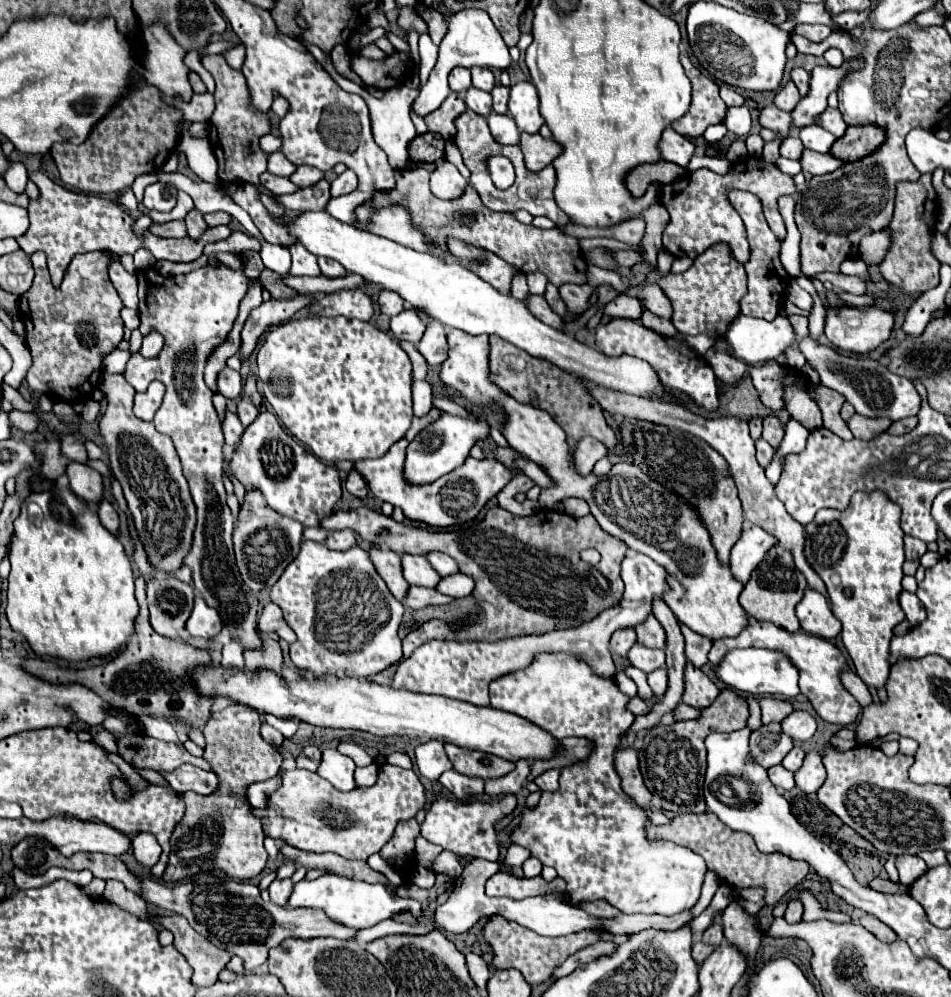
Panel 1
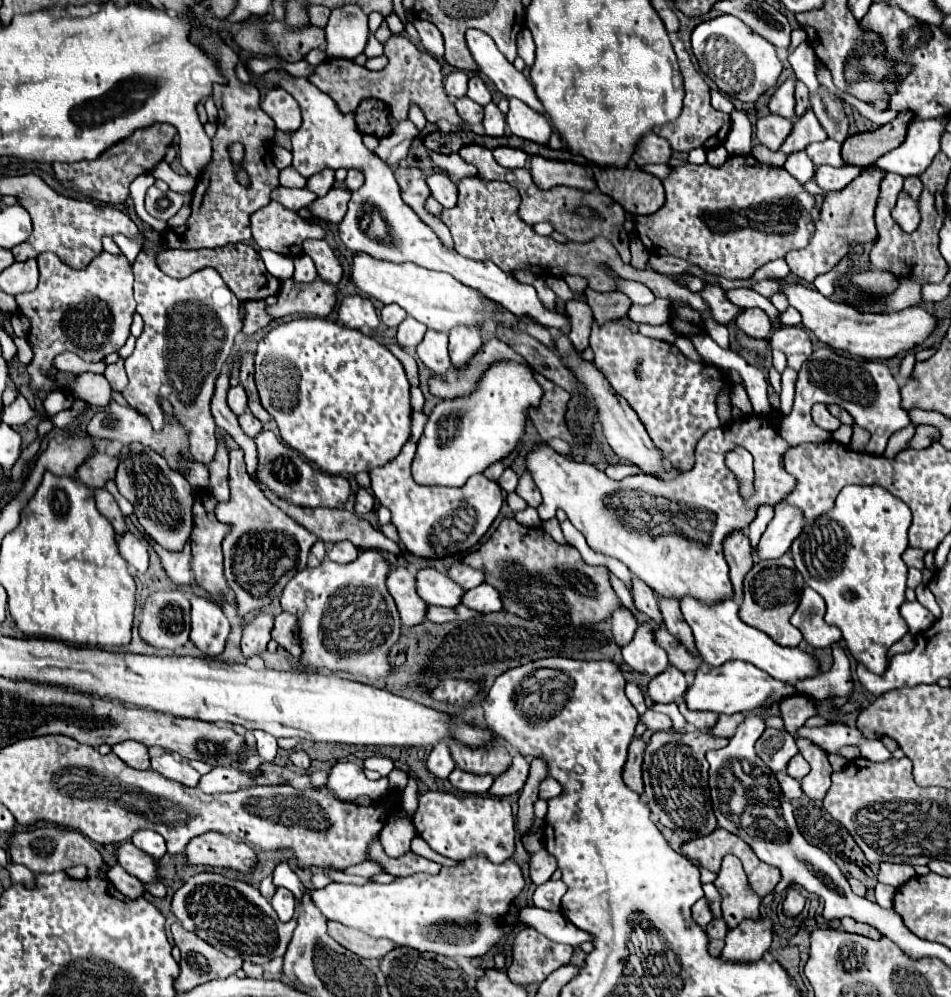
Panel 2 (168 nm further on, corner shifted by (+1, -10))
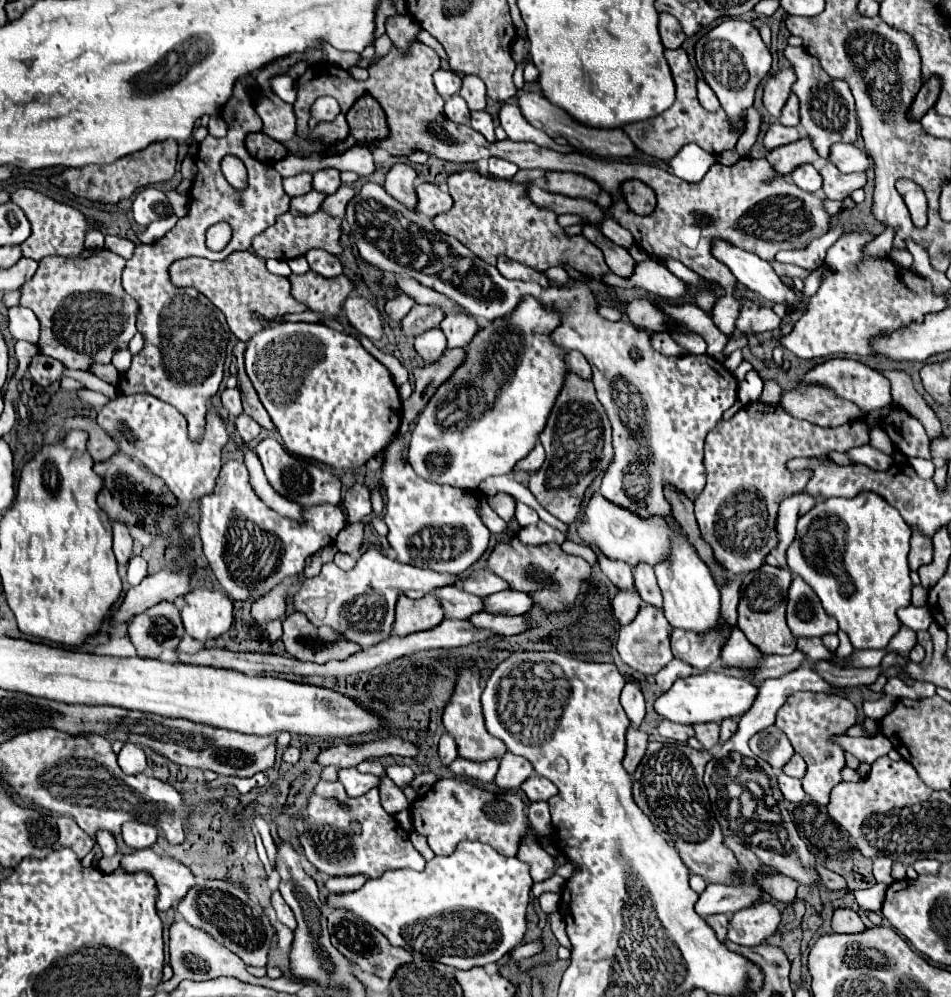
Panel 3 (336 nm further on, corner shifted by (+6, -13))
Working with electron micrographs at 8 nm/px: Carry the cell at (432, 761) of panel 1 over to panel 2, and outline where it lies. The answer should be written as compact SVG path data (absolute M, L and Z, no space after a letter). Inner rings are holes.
M438 743L432 753L428 755L428 761L426 761L426 769L432 777L436 779L446 779L452 771L454 771L454 761L450 757L450 751L448 751L448 745L446 743Z

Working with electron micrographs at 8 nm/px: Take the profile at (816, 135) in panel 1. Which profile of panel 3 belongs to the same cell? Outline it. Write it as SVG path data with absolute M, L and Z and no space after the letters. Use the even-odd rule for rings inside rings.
M835 144L831 148L831 156L829 160L841 170L841 172L865 172L873 160L869 156L869 152L865 150L859 150L857 146L853 144Z

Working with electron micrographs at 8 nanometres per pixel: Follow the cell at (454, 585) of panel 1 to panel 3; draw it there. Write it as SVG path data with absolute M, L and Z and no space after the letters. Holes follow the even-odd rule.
M505 590L505 592L497 592L485 598L485 606L491 614L527 614L535 602L529 594L525 592L515 592L515 590Z

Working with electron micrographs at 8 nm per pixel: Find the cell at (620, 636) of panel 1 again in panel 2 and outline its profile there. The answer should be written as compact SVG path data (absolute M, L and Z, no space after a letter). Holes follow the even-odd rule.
M620 607L612 613L612 635L614 635L614 643L618 647L626 647L626 643L630 643L636 627L638 627L636 617L628 609Z

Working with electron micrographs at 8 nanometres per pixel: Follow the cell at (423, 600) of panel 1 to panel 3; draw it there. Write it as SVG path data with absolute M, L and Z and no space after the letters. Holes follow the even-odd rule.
M489 612L475 614L471 622L479 628L487 628L487 630L493 630L493 632L503 634L503 636L521 634L521 632L531 628L527 624L527 616L501 616L501 614L489 614Z

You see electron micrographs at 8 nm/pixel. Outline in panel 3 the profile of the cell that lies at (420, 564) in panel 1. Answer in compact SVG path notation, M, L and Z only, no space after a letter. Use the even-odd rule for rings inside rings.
M445 586L437 588L435 596L441 600L441 606L445 610L445 618L459 618L469 620L473 614L485 610L483 598L477 598L473 594L467 594L465 590L457 586Z

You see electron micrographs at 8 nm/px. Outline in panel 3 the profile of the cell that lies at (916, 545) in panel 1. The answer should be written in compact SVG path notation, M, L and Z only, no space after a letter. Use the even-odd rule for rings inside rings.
M913 530L911 552L909 552L911 570L919 570L921 566L931 564L931 560L933 560L933 542L931 542L931 538L925 538L925 534L917 534L917 530Z

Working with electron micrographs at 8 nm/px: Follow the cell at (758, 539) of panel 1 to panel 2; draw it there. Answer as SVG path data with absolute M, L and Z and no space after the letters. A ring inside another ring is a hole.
M778 503L774 519L768 523L758 545L752 549L754 559L778 559L802 531L802 513L788 503Z

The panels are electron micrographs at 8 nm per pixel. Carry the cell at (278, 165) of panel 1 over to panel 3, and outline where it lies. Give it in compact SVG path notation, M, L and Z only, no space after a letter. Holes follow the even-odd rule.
M301 172L291 178L285 178L283 186L285 186L285 192L291 198L295 198L295 196L301 196L301 194L307 194L313 190L313 176L309 172Z

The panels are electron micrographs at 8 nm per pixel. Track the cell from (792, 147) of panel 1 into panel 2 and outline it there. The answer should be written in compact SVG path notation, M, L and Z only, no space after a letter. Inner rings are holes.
M798 151L794 155L788 155L784 169L796 177L800 183L806 183L808 179L814 177L814 163L808 159L808 155L804 151Z

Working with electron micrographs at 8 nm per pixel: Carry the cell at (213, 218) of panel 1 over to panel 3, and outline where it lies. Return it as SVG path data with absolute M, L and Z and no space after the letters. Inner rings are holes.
M241 82L235 84L233 88L233 96L231 100L223 106L221 110L221 116L229 120L229 132L225 138L205 138L201 144L199 144L199 152L195 156L195 164L199 168L199 174L197 178L193 180L193 186L191 186L191 208L189 208L189 214L179 220L169 232L165 238L157 240L155 244L139 244L135 248L135 254L131 260L127 260L127 266L123 268L123 288L125 292L129 292L133 298L137 298L137 304L139 304L139 316L137 316L137 328L139 332L145 336L145 348L133 356L133 364L131 368L121 376L121 382L119 382L119 392L121 394L137 394L137 392L147 392L147 394L153 394L157 396L159 400L175 406L189 422L189 436L193 440L199 440L203 436L203 428L205 428L205 412L207 412L207 400L213 398L219 390L219 384L223 380L223 364L225 364L225 348L227 348L227 342L229 342L229 326L225 322L225 316L221 314L219 308L215 308L201 292L197 292L195 288L177 288L173 286L169 277L169 266L175 262L175 260L181 260L181 258L189 258L189 256L205 256L209 260L225 260L231 252L237 252L237 250L249 250L251 248L251 240L255 234L261 234L267 226L271 226L279 214L285 214L289 210L289 204L291 204L291 212L293 214L313 214L321 208L321 202L323 198L327 198L327 194L321 194L317 190L311 190L309 194L305 196L297 196L297 198L289 198L283 190L283 178L281 174L271 166L271 164L263 164L255 158L249 156L247 148L245 148L245 138L247 134L251 132L261 132L263 128L263 122L261 118L257 118L257 112L249 100L249 94L247 90L243 88ZM223 156L237 156L245 166L247 166L247 188L245 190L235 190L223 176L221 172L221 160ZM217 222L227 222L231 228L233 228L233 238L231 242L225 246L225 250L221 252L211 252L207 246L205 246L205 232L211 224L217 224Z

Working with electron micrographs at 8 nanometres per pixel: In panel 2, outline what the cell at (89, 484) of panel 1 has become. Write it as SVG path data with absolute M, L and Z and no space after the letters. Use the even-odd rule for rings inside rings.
M98 489L98 491L94 491L94 499L96 499L96 507L98 507L98 511L112 523L116 535L122 535L122 533L126 531L124 515L122 515L122 511L118 509L114 497L112 497L106 489Z

